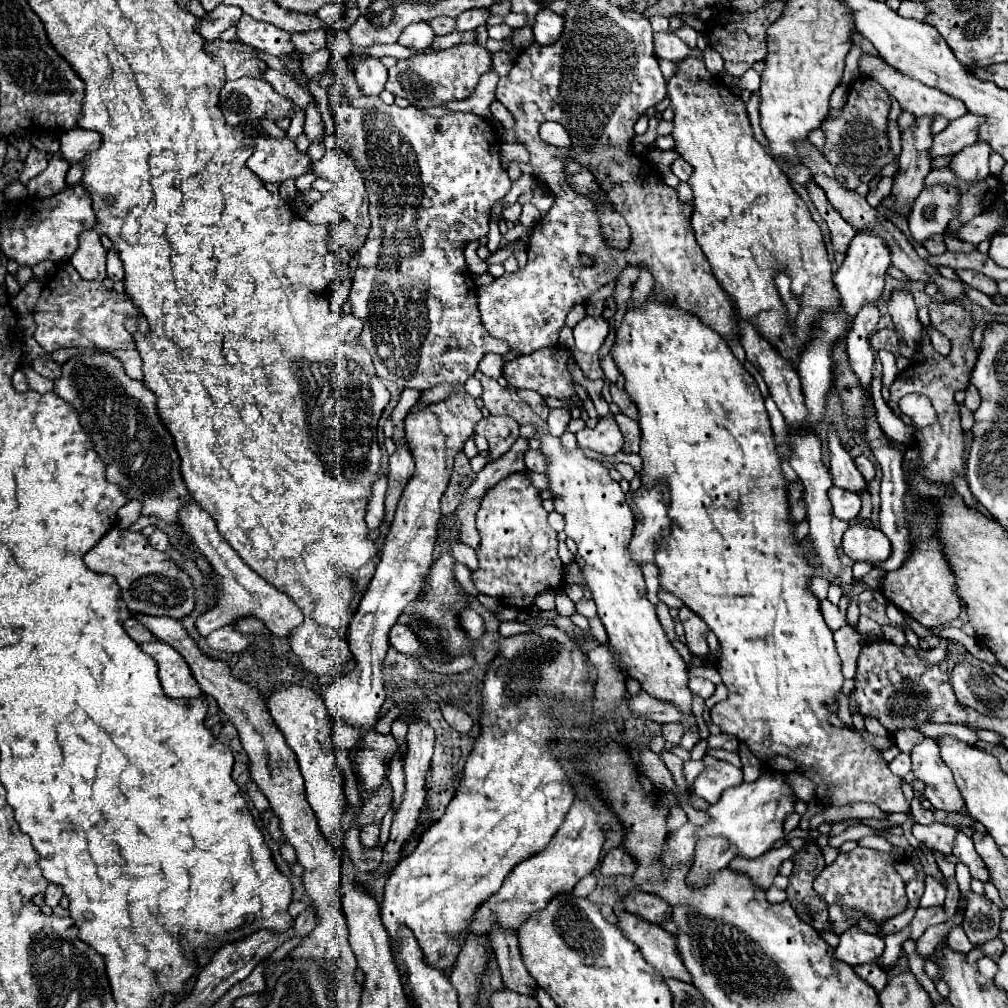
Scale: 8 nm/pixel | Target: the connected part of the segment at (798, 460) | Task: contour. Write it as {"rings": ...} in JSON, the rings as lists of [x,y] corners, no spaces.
{"rings":[[[804,436],[804,440],[796,440],[796,456],[792,456],[790,466],[796,470],[802,486],[804,486],[806,522],[808,522],[808,530],[810,530],[808,538],[812,542],[814,556],[818,558],[820,568],[824,568],[836,580],[840,580],[842,564],[840,564],[840,556],[838,556],[836,550],[840,548],[842,534],[844,534],[844,528],[848,528],[848,522],[842,522],[832,514],[832,504],[828,500],[828,490],[834,486],[834,482],[832,482],[832,474],[830,474],[828,466],[824,466],[824,462],[820,460],[820,438],[818,436]]]}

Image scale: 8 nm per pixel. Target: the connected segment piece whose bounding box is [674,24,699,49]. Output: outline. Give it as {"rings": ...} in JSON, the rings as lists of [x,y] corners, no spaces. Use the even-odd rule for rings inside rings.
{"rings":[[[685,24],[681,28],[674,31],[674,33],[683,40],[691,49],[694,49],[697,47],[697,38],[699,35],[699,32],[694,30],[689,25]]]}

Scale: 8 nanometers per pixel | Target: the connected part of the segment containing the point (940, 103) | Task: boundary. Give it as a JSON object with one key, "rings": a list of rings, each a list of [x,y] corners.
{"rings":[[[862,52],[862,56],[860,56],[860,74],[872,76],[878,84],[882,84],[882,86],[890,92],[890,96],[892,96],[894,100],[900,102],[902,110],[914,114],[916,118],[918,118],[918,116],[932,116],[932,118],[944,116],[944,118],[948,118],[948,120],[956,120],[956,118],[960,118],[960,116],[966,114],[964,102],[960,102],[960,100],[956,100],[956,98],[952,98],[952,96],[948,96],[946,92],[940,92],[940,90],[936,90],[936,88],[928,88],[928,86],[924,86],[922,82],[918,82],[918,80],[914,80],[914,78],[902,74],[900,70],[892,68],[892,66],[890,66],[884,58],[880,58],[880,56],[872,56],[872,54]]]}

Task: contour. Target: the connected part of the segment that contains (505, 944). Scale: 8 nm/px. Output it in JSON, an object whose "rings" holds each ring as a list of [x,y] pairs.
{"rings":[[[494,928],[490,942],[492,942],[494,954],[498,958],[498,966],[500,966],[500,972],[502,972],[504,986],[518,992],[518,994],[536,990],[534,978],[530,976],[530,972],[522,964],[516,930],[508,932],[504,928]]]}

